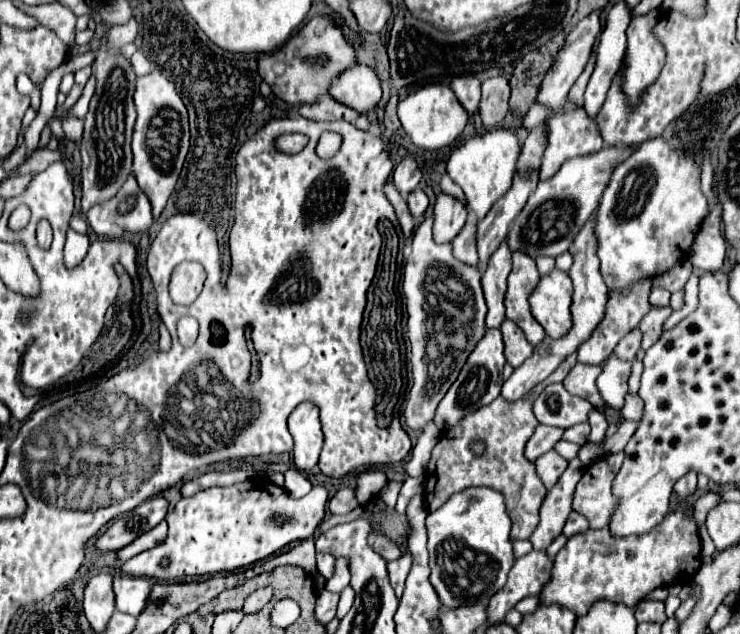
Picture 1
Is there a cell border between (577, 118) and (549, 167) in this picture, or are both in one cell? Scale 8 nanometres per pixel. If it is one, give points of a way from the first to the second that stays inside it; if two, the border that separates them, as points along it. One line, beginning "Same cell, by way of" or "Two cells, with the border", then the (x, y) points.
Same cell, by way of (563, 144)

